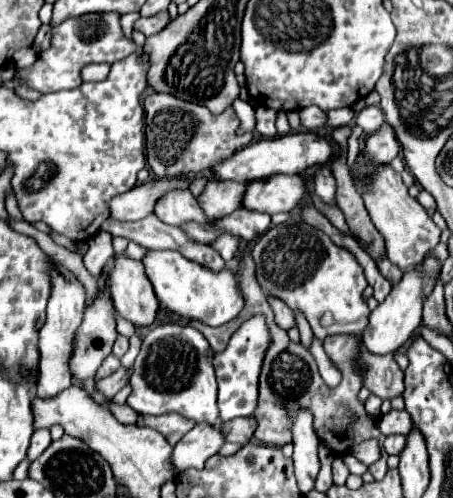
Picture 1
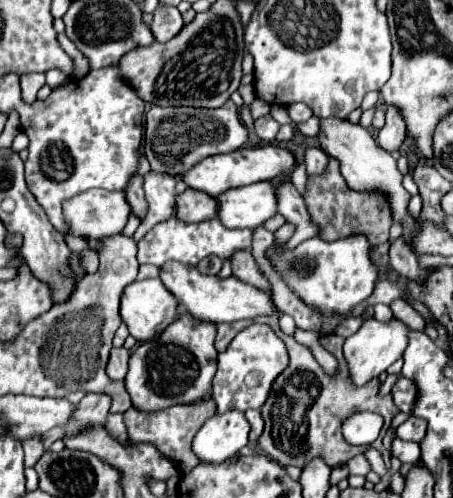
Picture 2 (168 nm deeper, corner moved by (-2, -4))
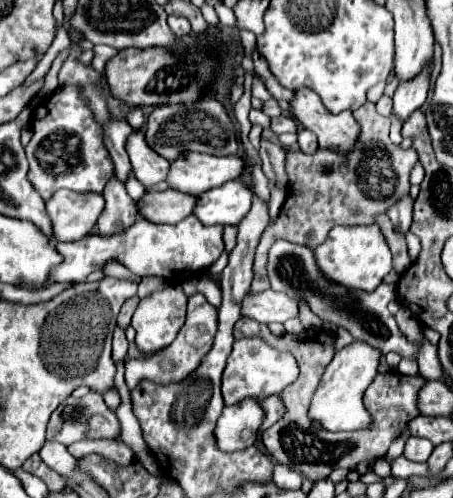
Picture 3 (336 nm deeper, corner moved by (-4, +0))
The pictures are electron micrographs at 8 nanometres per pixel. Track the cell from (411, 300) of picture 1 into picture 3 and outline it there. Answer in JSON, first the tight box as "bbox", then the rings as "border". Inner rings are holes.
{"bbox":[309,341,381,431],"border":[[[353,341],[345,349],[337,351],[333,361],[327,365],[321,383],[311,399],[309,405],[309,419],[319,423],[327,431],[357,431],[359,427],[369,427],[371,417],[367,415],[367,409],[363,407],[363,393],[369,387],[369,383],[377,375],[381,353],[373,347],[367,347],[367,343]]]}

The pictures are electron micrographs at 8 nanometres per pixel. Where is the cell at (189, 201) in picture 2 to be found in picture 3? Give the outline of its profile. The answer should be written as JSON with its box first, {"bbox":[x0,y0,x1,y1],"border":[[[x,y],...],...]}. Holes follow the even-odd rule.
{"bbox":[137,191,195,223],"border":[[[163,191],[163,193],[143,193],[137,201],[139,217],[151,223],[179,223],[187,215],[191,215],[191,207],[195,205],[195,197],[179,191]]]}

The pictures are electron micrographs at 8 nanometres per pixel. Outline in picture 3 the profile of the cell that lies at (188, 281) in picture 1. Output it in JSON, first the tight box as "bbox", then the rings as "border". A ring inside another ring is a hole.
{"bbox":[241,289,299,323],"border":[[[267,289],[257,295],[247,295],[243,299],[241,311],[245,317],[251,317],[261,323],[271,323],[271,321],[285,323],[287,319],[299,315],[299,303],[283,293],[275,293]]]}

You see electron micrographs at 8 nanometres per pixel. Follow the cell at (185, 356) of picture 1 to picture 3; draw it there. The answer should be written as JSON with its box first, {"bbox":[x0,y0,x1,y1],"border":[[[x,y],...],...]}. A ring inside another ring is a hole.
{"bbox":[125,293,217,389],"border":[[[201,293],[191,295],[187,301],[187,321],[181,327],[177,339],[163,351],[157,351],[155,355],[131,359],[125,363],[125,381],[127,381],[129,389],[137,387],[137,383],[143,379],[151,379],[155,383],[169,383],[169,381],[177,383],[177,381],[185,379],[191,371],[195,371],[195,367],[199,367],[201,359],[211,349],[215,331],[217,331],[217,309],[213,305],[209,305]]]}

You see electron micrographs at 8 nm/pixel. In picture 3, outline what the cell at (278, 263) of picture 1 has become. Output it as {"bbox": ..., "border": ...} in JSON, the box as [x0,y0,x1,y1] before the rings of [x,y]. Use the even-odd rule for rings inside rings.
{"bbox":[315,223,391,291],"border":[[[375,223],[359,227],[335,227],[335,231],[329,233],[327,241],[315,249],[315,259],[319,263],[319,269],[331,281],[365,291],[373,291],[391,271],[391,251],[383,233],[379,231],[379,225]]]}

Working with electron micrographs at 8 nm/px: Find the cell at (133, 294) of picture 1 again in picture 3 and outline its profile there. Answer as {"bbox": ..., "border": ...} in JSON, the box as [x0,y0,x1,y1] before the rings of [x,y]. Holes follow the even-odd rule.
{"bbox":[131,285,187,355],"border":[[[169,285],[165,291],[157,291],[139,303],[131,325],[137,331],[135,345],[143,355],[153,355],[173,343],[173,339],[177,337],[179,329],[185,323],[185,303],[187,303],[187,297],[185,297],[181,285]]]}

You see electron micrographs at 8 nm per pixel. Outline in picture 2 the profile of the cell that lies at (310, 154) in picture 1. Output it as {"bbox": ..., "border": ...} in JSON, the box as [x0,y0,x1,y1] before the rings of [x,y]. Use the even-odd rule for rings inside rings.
{"bbox":[183,145,297,197],"border":[[[261,145],[261,147],[255,147],[255,149],[245,147],[245,149],[239,149],[239,151],[233,151],[233,153],[203,159],[201,163],[197,163],[197,167],[193,167],[193,169],[189,169],[189,173],[185,173],[183,181],[191,189],[207,191],[209,195],[217,197],[231,187],[243,187],[243,185],[251,185],[251,183],[257,183],[257,181],[269,181],[269,179],[275,179],[275,177],[283,177],[295,165],[297,165],[295,155],[289,149],[273,147],[273,145]]]}

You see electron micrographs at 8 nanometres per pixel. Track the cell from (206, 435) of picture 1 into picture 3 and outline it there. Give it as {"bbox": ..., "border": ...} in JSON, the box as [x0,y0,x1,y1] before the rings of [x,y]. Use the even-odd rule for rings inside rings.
{"bbox":[215,397,265,451],"border":[[[245,397],[237,405],[223,409],[217,427],[215,439],[221,451],[241,451],[255,443],[259,427],[265,419],[261,401],[255,397]]]}

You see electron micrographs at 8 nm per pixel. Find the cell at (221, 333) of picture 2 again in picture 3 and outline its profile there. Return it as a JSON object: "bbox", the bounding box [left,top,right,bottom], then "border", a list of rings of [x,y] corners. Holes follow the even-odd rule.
{"bbox":[233,319,427,481],"border":[[[239,319],[239,323],[235,323],[233,335],[235,335],[235,339],[259,337],[275,349],[289,351],[297,359],[301,373],[299,373],[297,381],[291,383],[291,387],[287,387],[283,391],[283,401],[285,401],[287,411],[273,427],[269,427],[261,433],[261,439],[263,439],[265,449],[277,463],[303,473],[311,481],[329,477],[329,473],[337,467],[355,469],[363,461],[373,461],[373,459],[385,457],[391,441],[399,435],[409,435],[407,423],[419,415],[417,395],[427,381],[421,375],[409,377],[409,375],[399,375],[397,371],[387,371],[387,373],[379,373],[363,395],[365,409],[369,411],[369,415],[373,419],[371,427],[361,429],[361,431],[351,431],[351,433],[329,433],[323,427],[319,427],[317,423],[311,423],[311,427],[309,427],[307,407],[311,403],[311,395],[315,393],[315,389],[321,381],[327,361],[333,359],[333,339],[335,339],[333,333],[323,331],[323,329],[309,329],[309,331],[303,331],[301,335],[287,333],[287,335],[275,337],[267,329],[267,325],[257,323],[253,319]]]}

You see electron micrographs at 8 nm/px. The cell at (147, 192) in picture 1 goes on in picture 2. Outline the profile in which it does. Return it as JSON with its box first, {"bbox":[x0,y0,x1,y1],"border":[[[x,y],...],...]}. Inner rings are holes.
{"bbox":[65,189,131,239],"border":[[[93,189],[85,191],[69,201],[65,201],[65,219],[71,225],[71,235],[75,237],[87,237],[87,239],[103,239],[107,235],[121,233],[123,227],[129,221],[131,205],[127,203],[127,197],[123,191],[105,191],[105,189]]]}

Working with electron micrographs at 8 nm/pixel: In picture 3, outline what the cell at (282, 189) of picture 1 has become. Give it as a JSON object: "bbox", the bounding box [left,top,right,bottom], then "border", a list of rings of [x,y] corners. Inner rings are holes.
{"bbox":[193,179,253,225],"border":[[[235,179],[221,187],[209,189],[197,197],[193,215],[203,225],[237,225],[239,219],[251,209],[253,189]]]}

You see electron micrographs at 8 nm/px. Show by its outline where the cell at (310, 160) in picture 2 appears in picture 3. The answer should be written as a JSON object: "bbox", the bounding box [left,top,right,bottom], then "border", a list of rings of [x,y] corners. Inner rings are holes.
{"bbox":[299,129,319,153],"border":[[[301,129],[299,131],[299,149],[305,151],[305,153],[311,153],[315,151],[319,145],[317,145],[317,139],[315,139],[315,133],[311,133],[309,129]]]}

